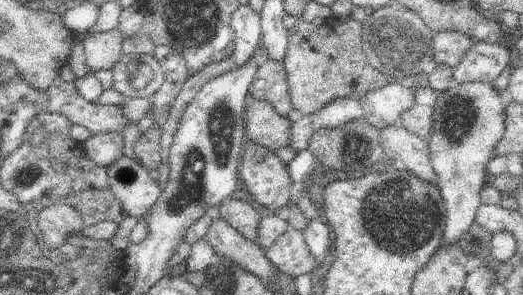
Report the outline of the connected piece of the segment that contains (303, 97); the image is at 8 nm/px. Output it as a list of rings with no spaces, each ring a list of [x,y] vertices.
[[[301,18],[300,21],[288,28],[288,49],[283,63],[288,78],[290,101],[301,114],[314,115],[316,112],[319,112],[319,109],[322,109],[334,100],[343,97],[359,97],[371,90],[380,88],[381,80],[385,76],[381,75],[380,70],[372,67],[362,47],[363,25],[364,23],[361,21],[351,18],[344,23],[335,20],[335,22],[325,23],[323,26],[318,27],[307,23]]]

